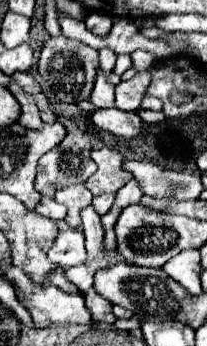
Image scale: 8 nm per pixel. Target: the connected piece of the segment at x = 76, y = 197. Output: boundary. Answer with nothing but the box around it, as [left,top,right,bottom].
[56,183,92,229]

